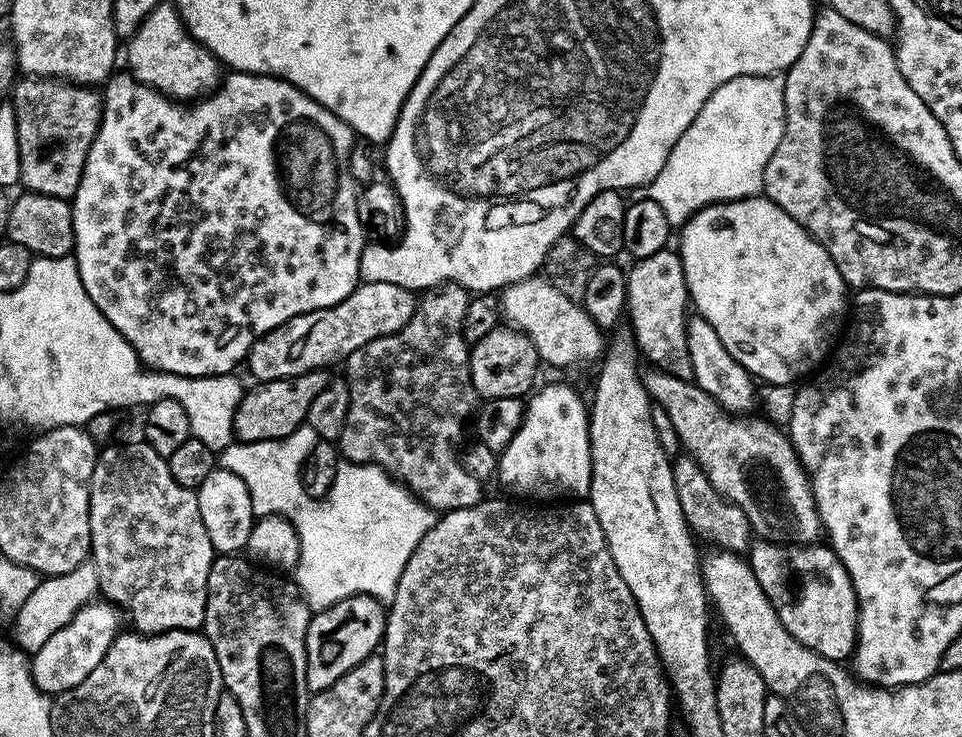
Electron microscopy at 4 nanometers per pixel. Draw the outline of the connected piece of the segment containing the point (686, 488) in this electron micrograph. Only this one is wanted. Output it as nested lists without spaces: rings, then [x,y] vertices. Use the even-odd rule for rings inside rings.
[[[681,454],[672,460],[672,473],[674,490],[678,490],[678,506],[682,506],[682,514],[689,529],[701,541],[709,540],[717,549],[737,554],[747,553],[754,543],[752,524],[736,504],[731,504],[725,496],[718,494],[718,490],[714,490],[706,470],[699,462],[693,456]]]

